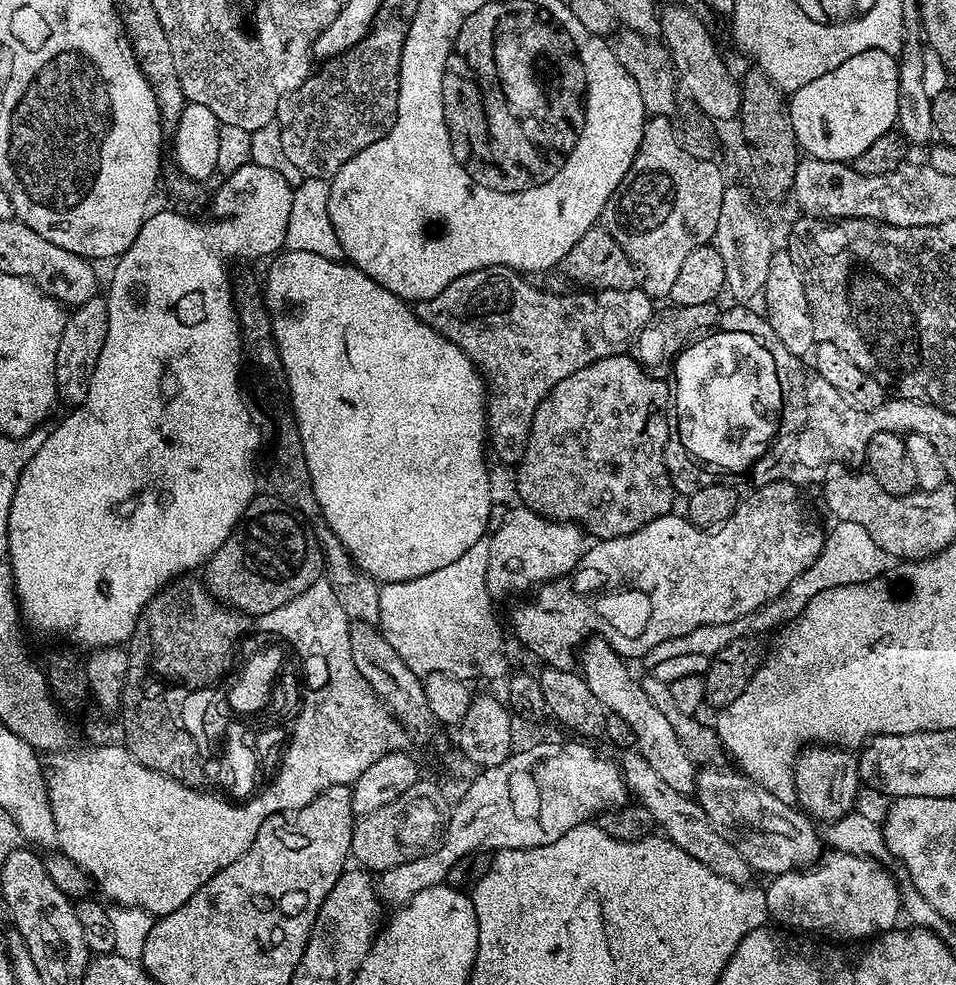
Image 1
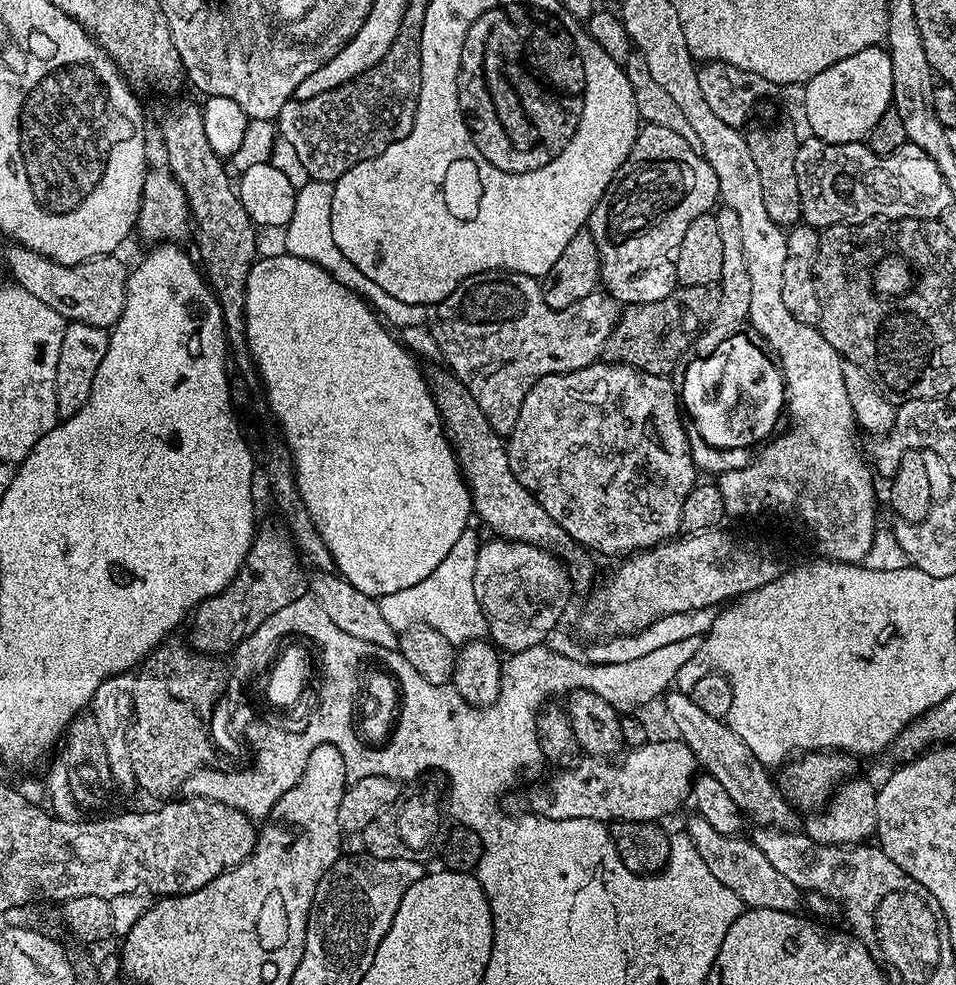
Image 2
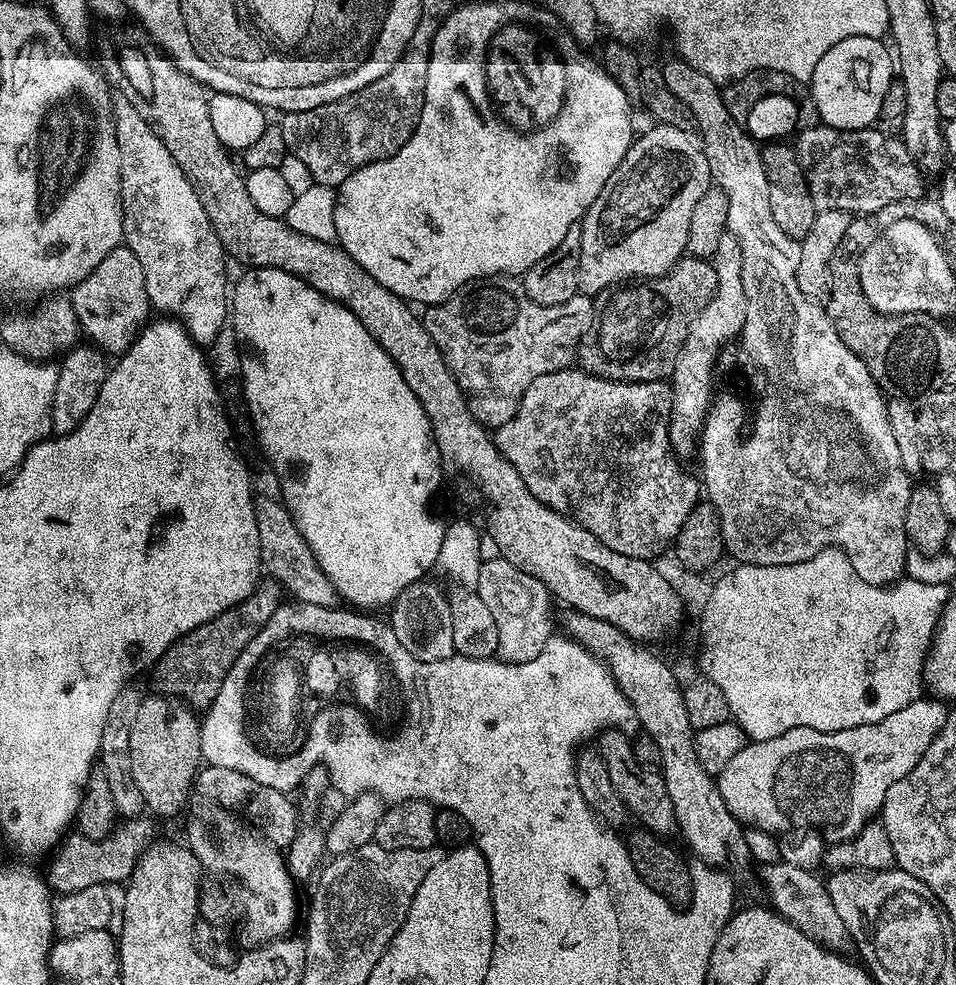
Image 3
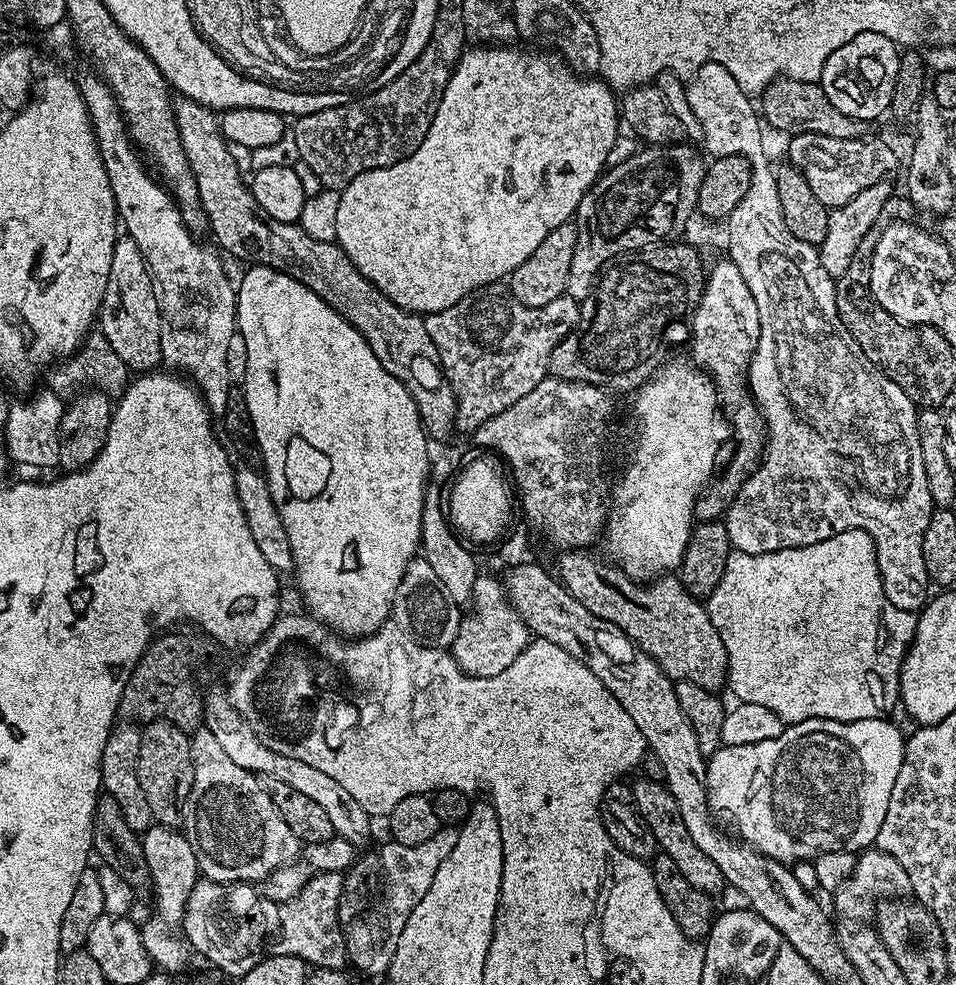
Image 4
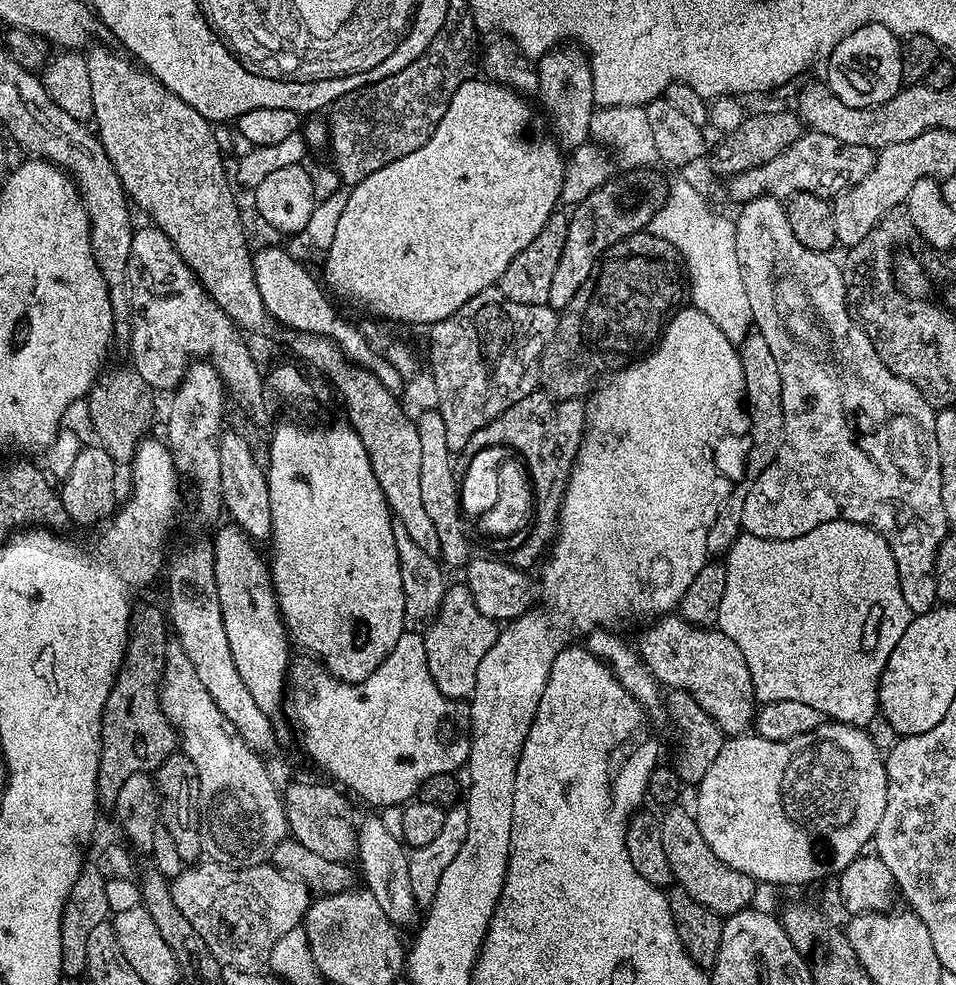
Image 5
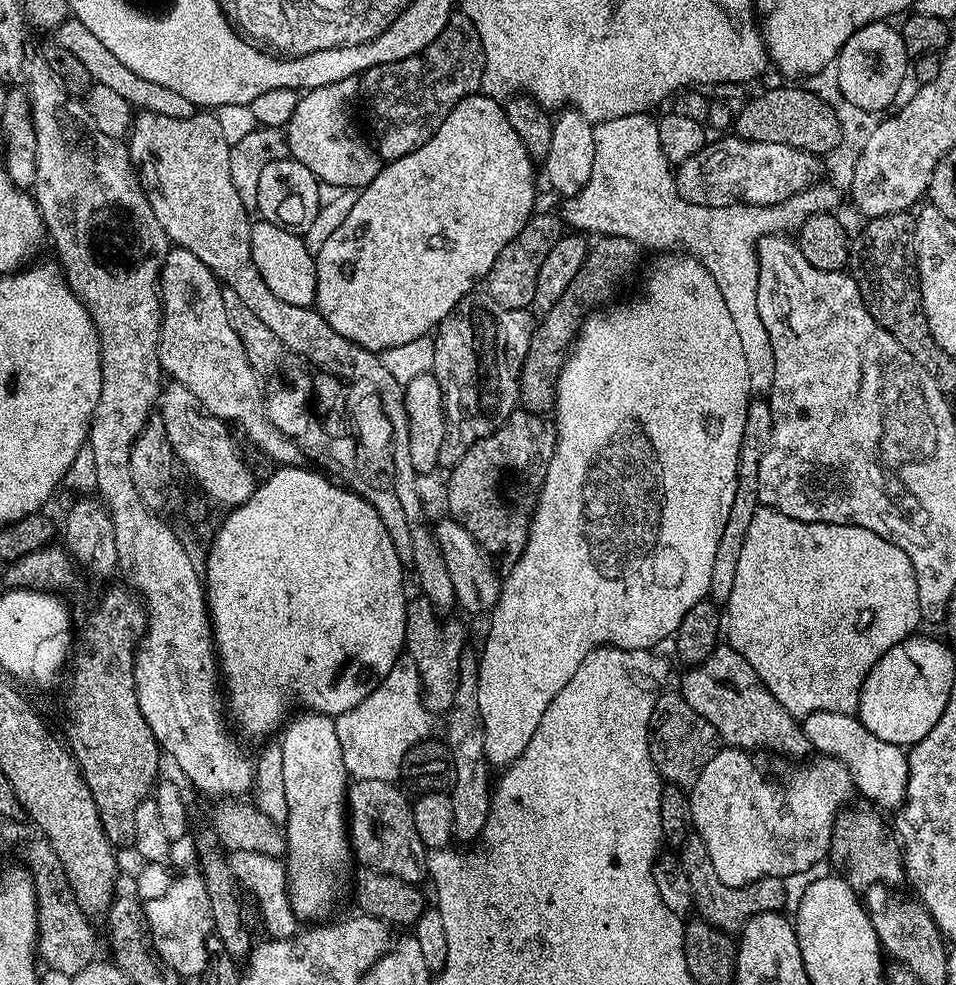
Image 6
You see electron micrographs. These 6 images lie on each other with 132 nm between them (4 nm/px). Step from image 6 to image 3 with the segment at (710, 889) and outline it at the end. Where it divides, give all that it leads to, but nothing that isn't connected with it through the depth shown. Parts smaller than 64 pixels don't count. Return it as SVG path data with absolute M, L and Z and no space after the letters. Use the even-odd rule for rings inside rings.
M605 728L595 737L595 751L605 760L606 770L609 771L610 783L619 793L621 805L628 808L641 820L643 827L649 832L656 833L661 838L671 837L671 832L677 831L674 802L670 802L670 794L664 785L664 777L659 771L644 768L638 758L634 758L632 740L616 728Z

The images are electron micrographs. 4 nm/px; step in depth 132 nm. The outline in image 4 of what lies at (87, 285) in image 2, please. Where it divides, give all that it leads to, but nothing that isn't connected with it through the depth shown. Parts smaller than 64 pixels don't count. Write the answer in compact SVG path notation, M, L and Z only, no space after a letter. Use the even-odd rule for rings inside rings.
M121 235L116 241L114 258L110 262L110 282L102 298L98 331L106 338L106 342L110 342L110 346L114 346L118 358L126 362L128 369L143 374L153 371L161 363L160 339L163 330L160 298L152 273L140 253L140 247L128 235Z

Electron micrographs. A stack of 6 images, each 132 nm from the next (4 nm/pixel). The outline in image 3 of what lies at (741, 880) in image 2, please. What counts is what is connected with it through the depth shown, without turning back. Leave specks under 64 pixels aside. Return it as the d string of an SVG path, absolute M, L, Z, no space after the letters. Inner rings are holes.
M779 862L766 864L759 869L760 880L768 891L767 903L772 911L790 921L802 934L806 934L814 942L821 944L823 948L844 950L849 947L850 937L842 918L838 918L838 910L834 910L834 902L830 902L830 896L823 879L816 877L815 871L807 872L798 866L792 866Z

